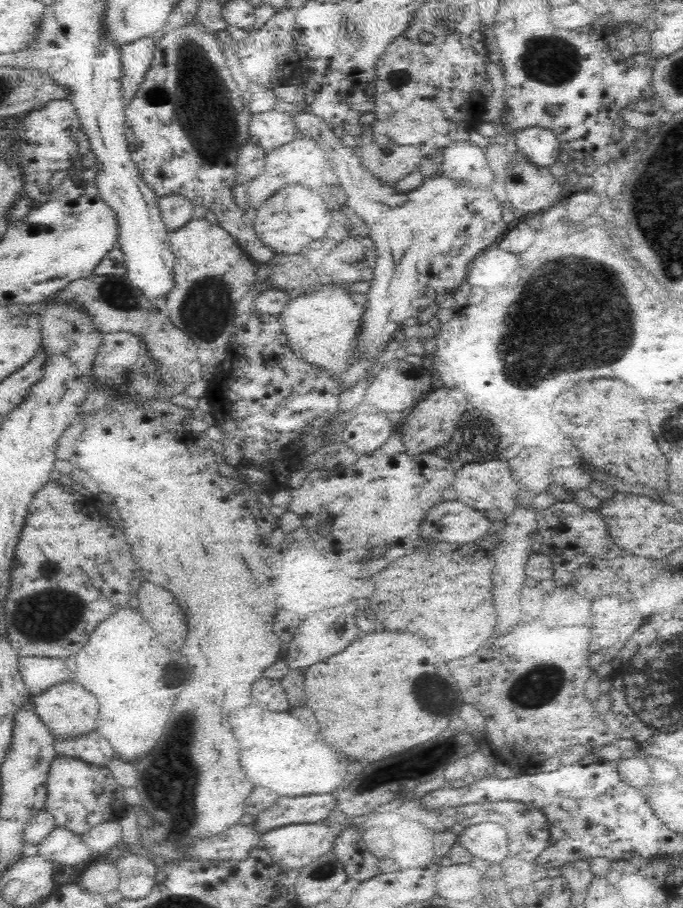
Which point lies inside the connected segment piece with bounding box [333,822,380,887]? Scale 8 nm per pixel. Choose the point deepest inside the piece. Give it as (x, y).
(360, 865)

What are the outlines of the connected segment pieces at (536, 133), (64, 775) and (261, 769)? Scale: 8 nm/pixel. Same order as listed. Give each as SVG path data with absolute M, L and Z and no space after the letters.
M526 128L511 137L515 142L511 149L522 152L534 165L550 168L565 158L556 133L546 128Z
M55 756L46 781L44 809L54 817L56 827L82 835L98 824L104 824L126 813L127 797L107 766L88 764L79 758Z
M248 706L244 710L234 712L234 716L230 716L230 724L234 728L236 738L240 740L242 748L244 748L242 750L242 771L246 772L246 776L252 784L272 788L281 797L330 795L334 788L340 788L344 784L350 760L342 762L332 746L318 740L312 734L312 730L306 724L302 724L298 718L294 718L292 714L288 714L288 712L266 712L258 706Z

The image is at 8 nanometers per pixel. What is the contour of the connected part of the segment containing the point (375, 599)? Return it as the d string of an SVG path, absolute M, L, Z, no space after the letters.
M495 531L489 532L486 536L477 539L472 543L466 544L456 544L456 543L446 543L446 542L435 542L434 548L430 548L430 550L434 550L434 552L424 552L424 550L414 550L410 556L402 556L402 558L398 558L398 560L394 560L384 572L380 572L380 574L376 574L372 580L376 582L376 592L374 592L374 596L370 598L370 608L372 608L372 612L374 612L374 616L386 626L386 630L408 630L408 632L414 632L414 634L420 634L426 642L428 642L428 646L436 646L436 652L442 656L442 660L452 660L452 664L456 658L466 658L466 656L472 656L482 644L486 644L486 640L488 640L488 636L492 636L492 632L494 632L494 626L496 626L496 608L494 608L494 602L492 602L492 598L494 598L494 594L492 594L492 578L490 578L490 574L492 574L492 568L494 568L494 558L495 554L492 554L492 550L494 550L494 544L497 542L497 535Z

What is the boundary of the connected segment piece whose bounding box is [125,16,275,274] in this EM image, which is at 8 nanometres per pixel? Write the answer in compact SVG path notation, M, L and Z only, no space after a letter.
M192 16L188 21L183 21L174 24L166 31L163 31L157 36L156 46L154 47L154 54L151 60L150 68L148 72L144 74L144 81L139 86L135 93L135 98L129 103L126 116L127 130L131 140L132 161L136 164L136 168L139 170L140 176L143 181L157 194L158 197L168 195L180 195L186 197L191 203L194 203L205 214L208 214L214 221L218 222L222 229L230 233L240 245L240 248L249 256L257 265L257 268L263 274L267 270L267 265L270 259L273 258L275 252L270 250L264 243L258 238L258 235L254 231L254 222L252 220L252 214L242 209L238 203L233 199L232 185L237 182L235 164L238 158L238 150L248 142L249 135L249 123L251 122L252 113L247 109L245 99L248 90L241 87L234 81L233 67L225 58L222 51L222 41L224 33L221 31L212 31L206 26L203 26L197 17Z

